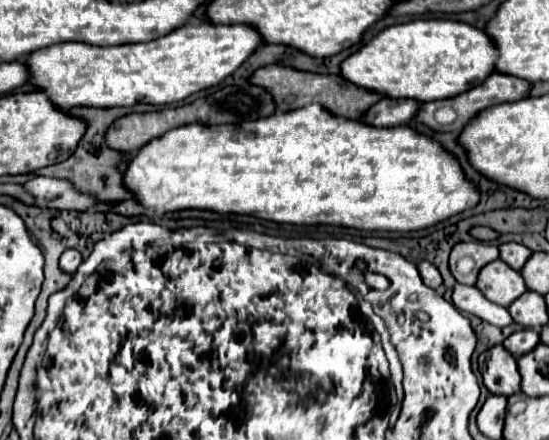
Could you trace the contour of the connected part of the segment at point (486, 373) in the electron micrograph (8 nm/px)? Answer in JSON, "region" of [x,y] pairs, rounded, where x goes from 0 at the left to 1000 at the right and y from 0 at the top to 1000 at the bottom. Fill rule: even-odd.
{"region":[[[898,786],[872,809],[872,845],[880,855],[883,882],[894,895],[931,900],[949,886],[942,818],[916,786]]]}

